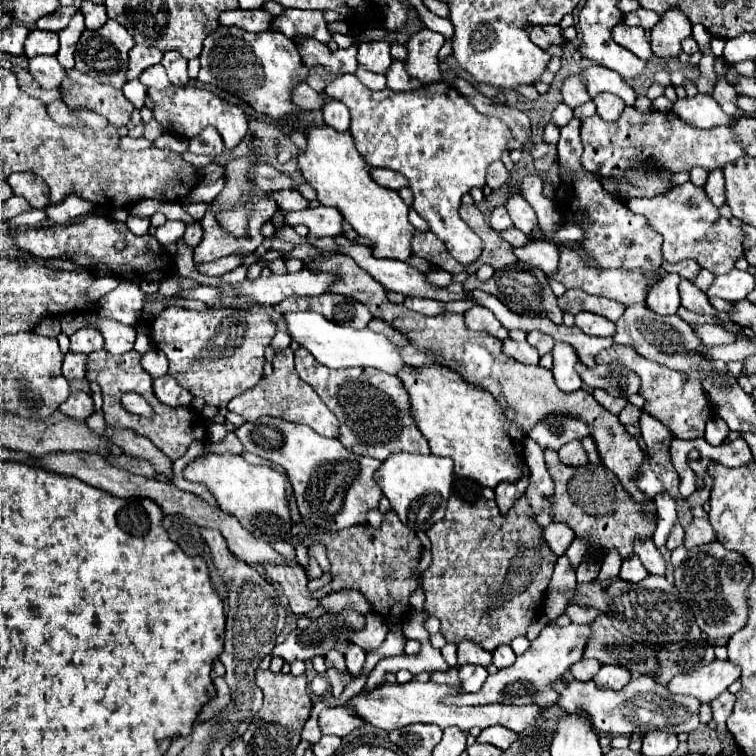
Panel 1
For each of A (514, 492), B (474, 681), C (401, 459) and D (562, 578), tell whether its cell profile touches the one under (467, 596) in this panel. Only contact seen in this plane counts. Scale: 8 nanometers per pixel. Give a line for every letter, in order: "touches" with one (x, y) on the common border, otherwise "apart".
A: touches (509, 509)
B: apart
C: touches (443, 515)
D: touches (548, 586)

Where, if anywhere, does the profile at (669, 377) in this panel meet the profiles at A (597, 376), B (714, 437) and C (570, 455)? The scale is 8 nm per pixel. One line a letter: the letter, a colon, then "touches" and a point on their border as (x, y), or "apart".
A: touches (628, 369)
B: touches (705, 425)
C: apart

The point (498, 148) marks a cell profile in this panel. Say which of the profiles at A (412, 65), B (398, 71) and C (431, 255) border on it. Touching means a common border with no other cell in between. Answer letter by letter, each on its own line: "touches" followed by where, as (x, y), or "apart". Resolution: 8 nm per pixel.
A: touches (430, 82)
B: touches (404, 91)
C: touches (447, 249)

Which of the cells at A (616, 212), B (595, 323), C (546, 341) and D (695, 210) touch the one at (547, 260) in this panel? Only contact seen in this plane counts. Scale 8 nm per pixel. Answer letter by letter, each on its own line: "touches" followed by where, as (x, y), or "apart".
A: touches (559, 261)
B: apart
C: apart
D: apart

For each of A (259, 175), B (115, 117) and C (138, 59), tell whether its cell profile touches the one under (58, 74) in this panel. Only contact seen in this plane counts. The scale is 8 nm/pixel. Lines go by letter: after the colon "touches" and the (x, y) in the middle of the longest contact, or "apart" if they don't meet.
A: apart
B: touches (63, 79)
C: apart

